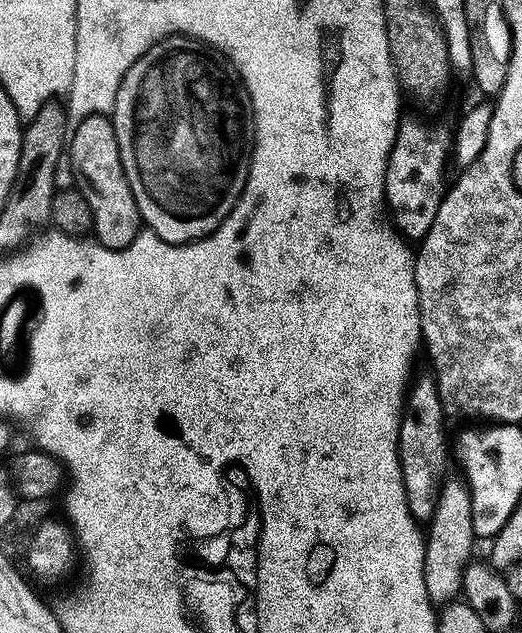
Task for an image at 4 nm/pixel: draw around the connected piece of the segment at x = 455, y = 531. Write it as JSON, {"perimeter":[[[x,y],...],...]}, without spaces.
{"perimeter":[[[462,478],[451,479],[444,479],[439,487],[437,506],[429,521],[431,529],[425,532],[425,590],[435,606],[450,604],[462,593],[463,572],[472,561],[471,551],[477,545],[467,481]]]}

